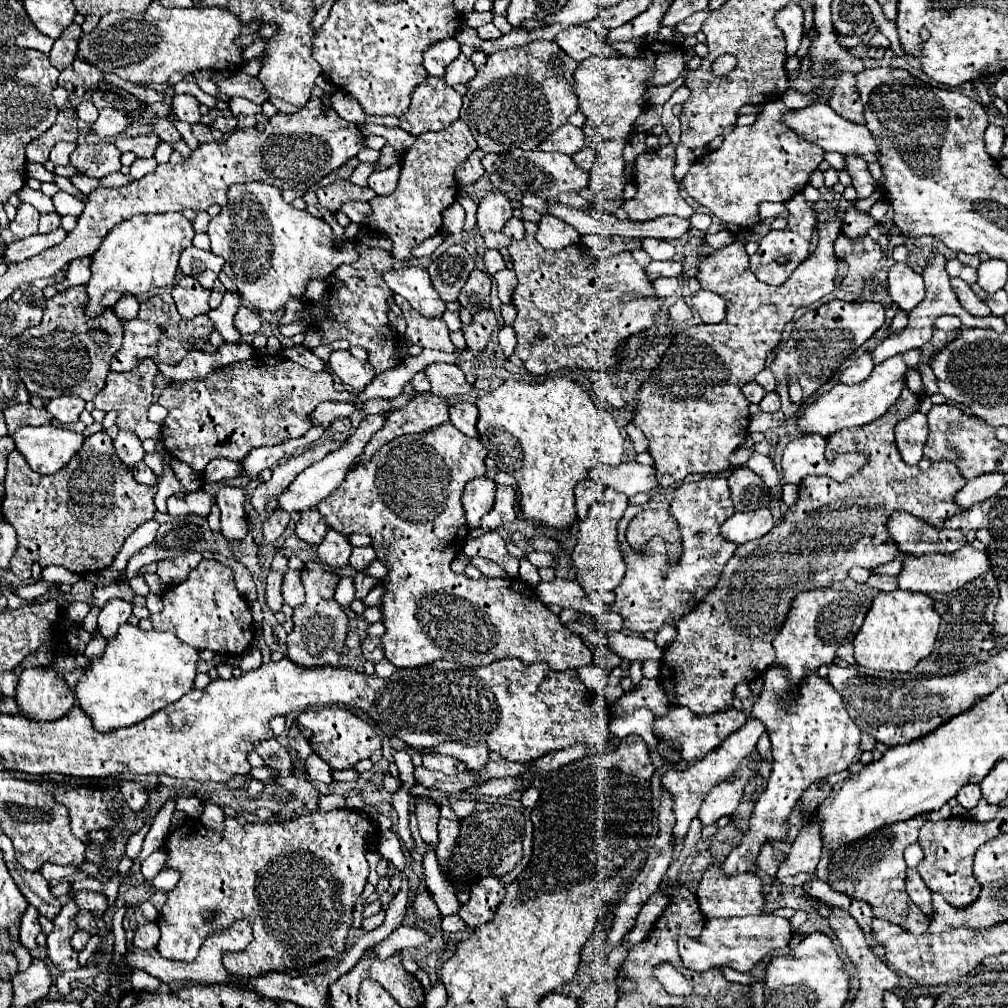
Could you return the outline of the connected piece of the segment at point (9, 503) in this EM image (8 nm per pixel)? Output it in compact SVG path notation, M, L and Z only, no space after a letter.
M106 431L94 433L86 439L84 449L80 455L68 463L68 467L62 467L54 475L40 475L32 471L20 455L20 451L12 451L8 455L8 469L6 469L6 497L2 501L2 515L4 519L16 529L18 533L18 549L10 559L10 569L20 579L30 579L30 567L34 561L38 561L42 567L46 565L60 565L76 575L80 573L98 573L104 567L108 567L114 557L118 555L120 547L124 545L126 537L144 521L152 519L156 515L154 505L156 487L154 485L140 485L132 477L132 469L120 463L114 443Z

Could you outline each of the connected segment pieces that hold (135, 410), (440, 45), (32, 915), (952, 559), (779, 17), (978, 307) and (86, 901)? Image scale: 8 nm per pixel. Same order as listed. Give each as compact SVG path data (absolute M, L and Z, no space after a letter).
M150 357L142 359L132 371L126 371L126 373L110 371L108 377L106 377L106 387L94 399L96 409L102 409L102 411L112 411L114 409L114 411L118 411L116 425L120 429L134 431L140 439L148 439L148 437L158 439L158 435L162 431L162 425L148 421L148 409L152 405L152 393L154 393L154 375L156 375L156 363Z
M456 39L438 41L424 51L424 69L428 71L428 75L444 77L446 65L450 65L458 55L460 55L460 45Z
M28 905L28 909L24 911L24 915L22 915L22 925L20 925L20 941L22 941L22 945L26 945L30 951L32 949L36 949L36 935L40 933L40 923L38 923L38 917L40 917L40 913L38 913L38 909L36 907L32 907L32 905Z
M964 545L962 549L950 553L950 555L902 555L902 571L898 575L898 587L906 591L920 591L920 593L952 593L960 587L964 587L974 577L986 573L990 567L986 559L986 551L976 551L970 545Z
M790 1L786 7L782 7L780 11L776 11L776 17L774 17L778 29L784 33L786 37L786 47L788 47L788 55L794 55L800 47L800 41L802 41L802 21L804 21L804 15L802 15L802 7L794 1Z
M954 277L954 279L952 279L952 289L954 289L958 301L962 303L962 307L964 307L970 315L976 315L976 317L986 317L986 315L990 315L988 305L986 305L982 299L978 299L978 295L970 289L970 285L968 285L966 281Z
M80 891L76 895L76 903L80 909L84 911L108 911L108 899L102 893L94 893L94 891Z

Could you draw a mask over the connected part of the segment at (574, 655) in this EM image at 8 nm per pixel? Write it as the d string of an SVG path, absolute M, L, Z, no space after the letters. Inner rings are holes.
M442 423L438 427L432 427L432 431L422 431L418 435L410 435L410 437L396 437L392 441L388 441L384 447L380 447L380 451L376 451L376 455L368 461L362 461L360 465L356 465L356 469L352 469L346 479L342 481L342 485L328 497L324 497L316 509L320 511L320 515L326 519L328 527L336 529L336 531L344 531L344 535L352 535L352 533L368 533L372 537L372 547L376 549L378 553L378 559L390 569L386 581L386 595L382 599L382 621L386 625L386 633L382 637L384 641L384 655L386 659L398 667L398 669L408 669L408 667L420 667L420 665L428 665L432 661L438 661L438 659L446 659L446 661L456 661L456 663L462 663L462 665L470 665L470 667L478 667L478 665L488 665L492 661L500 661L500 659L506 659L506 657L514 657L514 659L520 659L522 663L546 663L552 671L564 671L564 669L578 669L578 667L584 667L588 663L592 663L592 651L582 643L582 639L578 635L572 635L558 619L558 615L550 613L548 607L538 599L536 591L530 589L528 583L516 579L516 577L491 578L482 575L478 579L468 578L466 575L456 575L452 569L450 569L450 563L454 561L454 557L462 551L464 547L464 541L468 537L468 525L466 525L466 519L464 519L464 509L462 509L462 503L460 503L460 495L462 495L462 489L464 485L474 479L474 477L482 477L486 473L486 465L484 465L484 459L486 459L486 451L482 447L482 443L474 437L466 437L464 433L460 433L452 423Z

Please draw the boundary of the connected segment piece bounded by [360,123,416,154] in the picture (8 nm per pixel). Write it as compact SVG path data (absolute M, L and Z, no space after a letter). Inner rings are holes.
M361 123L362 133L366 136L378 135L384 137L387 142L394 147L394 149L403 154L416 140L416 137L410 133L396 127L391 128L386 125L368 125L368 123Z

